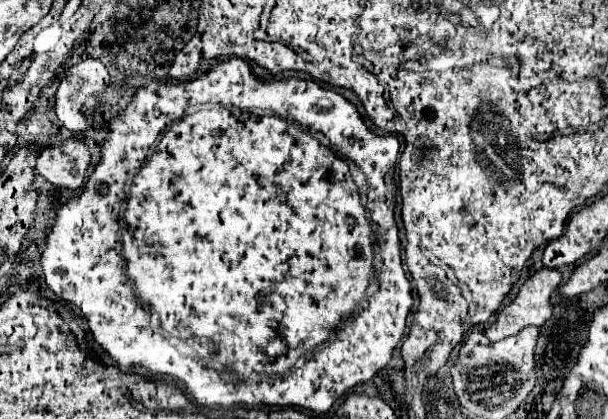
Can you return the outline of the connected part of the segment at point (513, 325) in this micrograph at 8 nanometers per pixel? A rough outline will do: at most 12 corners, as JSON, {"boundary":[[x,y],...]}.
{"boundary":[[542,268],[524,280],[516,298],[484,334],[498,342],[552,312],[550,296],[562,274]]}

